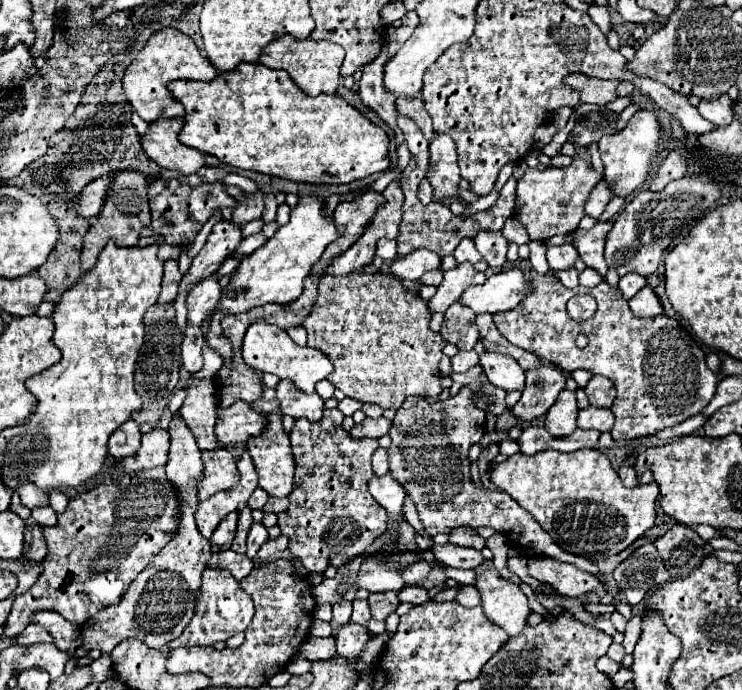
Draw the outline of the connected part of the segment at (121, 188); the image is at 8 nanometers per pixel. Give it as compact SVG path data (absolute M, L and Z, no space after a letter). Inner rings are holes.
M132 169L120 171L120 175L114 179L114 187L110 187L110 195L108 195L100 215L92 221L88 233L84 235L84 247L82 247L82 257L80 257L82 271L90 271L96 265L98 249L102 249L110 239L118 247L134 247L134 245L138 245L140 229L146 227L148 221L150 221L150 209L148 209L146 191L148 191L148 183L146 183L146 177L142 173L132 171Z

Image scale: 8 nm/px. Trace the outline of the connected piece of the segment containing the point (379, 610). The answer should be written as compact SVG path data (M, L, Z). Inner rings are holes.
M388 591L388 593L372 593L372 595L368 597L370 609L372 609L372 617L374 617L376 621L382 621L382 623L384 623L386 617L396 611L396 607L400 605L400 601L398 601L396 595L398 595L398 593Z

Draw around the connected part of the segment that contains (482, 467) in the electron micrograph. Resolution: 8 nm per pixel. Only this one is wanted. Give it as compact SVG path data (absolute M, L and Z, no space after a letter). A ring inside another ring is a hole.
M492 443L482 450L480 457L478 457L478 471L480 475L484 475L488 471L488 465L490 461L494 460L498 455L498 443ZM488 463L488 465L486 465Z

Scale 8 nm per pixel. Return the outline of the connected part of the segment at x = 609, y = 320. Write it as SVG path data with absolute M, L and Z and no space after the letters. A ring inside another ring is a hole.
M546 273L534 277L532 287L534 291L516 309L494 315L498 331L512 345L544 361L554 361L564 371L588 369L608 377L616 387L616 399L612 403L616 423L610 431L616 445L628 445L632 439L674 427L710 403L718 377L706 367L706 355L688 331L668 333L666 315L650 319L634 317L622 293L606 281L590 291L584 287L566 289L554 273ZM572 293L588 293L596 299L598 309L590 319L578 323L566 313L566 303ZM580 333L588 337L584 349L574 343Z

